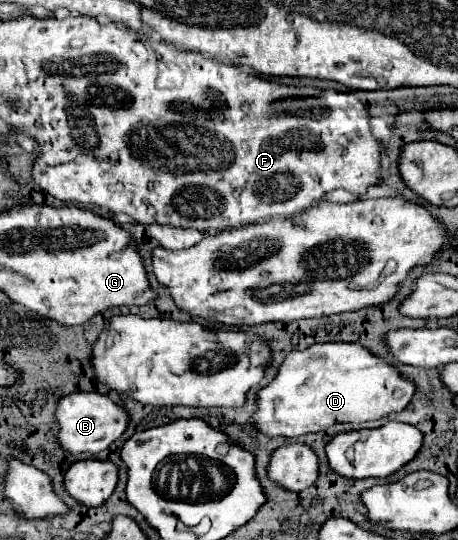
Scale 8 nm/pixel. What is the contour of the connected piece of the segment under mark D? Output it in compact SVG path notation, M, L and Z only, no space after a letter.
M326 342L326 344L312 344L306 350L292 350L284 362L278 366L278 374L274 380L260 388L258 398L256 398L256 412L250 416L248 424L252 424L260 434L268 434L272 438L282 436L282 438L298 438L308 432L320 432L326 430L328 426L336 422L368 422L368 420L378 420L390 412L400 412L406 408L414 394L414 384L398 374L398 370L376 356L372 356L366 348L360 344L336 344L336 342Z

